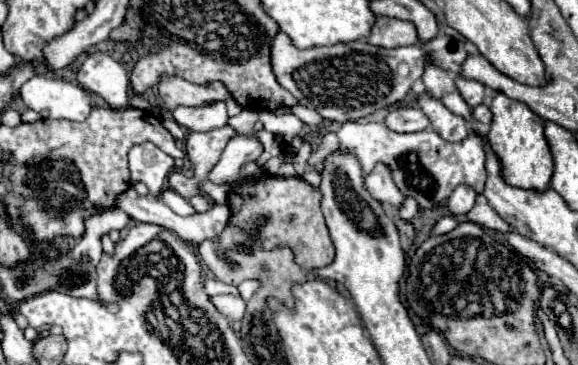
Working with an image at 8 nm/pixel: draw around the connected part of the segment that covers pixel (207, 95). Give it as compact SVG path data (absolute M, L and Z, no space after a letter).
M164 75L158 83L160 99L168 111L176 107L204 107L214 101L228 101L232 95L224 87L224 83L214 81L206 85L194 85L180 77Z

